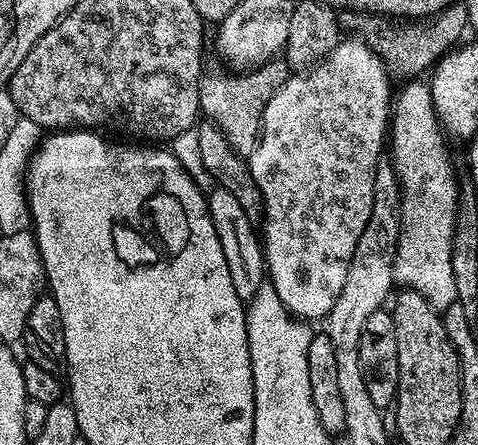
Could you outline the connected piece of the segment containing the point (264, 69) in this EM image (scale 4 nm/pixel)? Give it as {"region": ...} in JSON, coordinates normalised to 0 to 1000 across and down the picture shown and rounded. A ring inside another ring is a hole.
{"region":[[[579,126],[569,137],[531,148],[510,162],[477,164],[431,164],[423,173],[416,207],[421,256],[460,288],[475,324],[496,346],[519,351],[538,330],[538,315],[546,306],[550,252],[559,243],[567,216],[575,216],[575,207],[584,207],[584,198],[592,198],[592,189],[607,175],[609,151],[594,128]]]}

